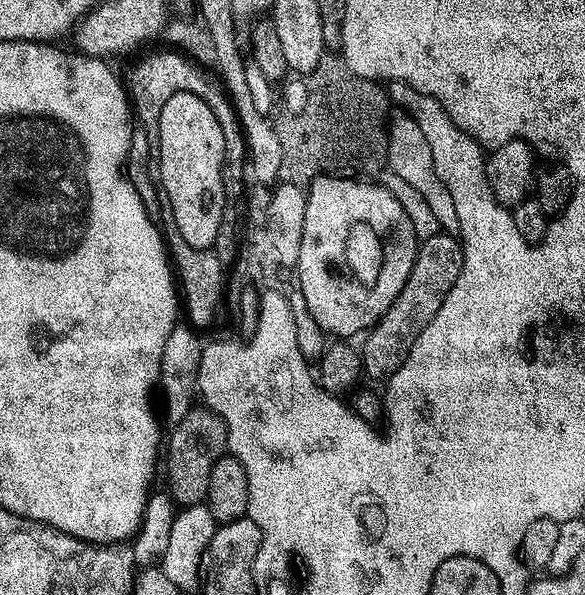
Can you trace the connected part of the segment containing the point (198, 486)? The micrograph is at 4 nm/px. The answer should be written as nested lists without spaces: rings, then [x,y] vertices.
[[[198,404],[186,413],[184,420],[173,423],[171,430],[174,431],[171,434],[169,431],[168,441],[164,446],[166,482],[179,507],[195,506],[206,497],[212,468],[227,453],[226,425],[215,410],[208,410],[205,405]]]

